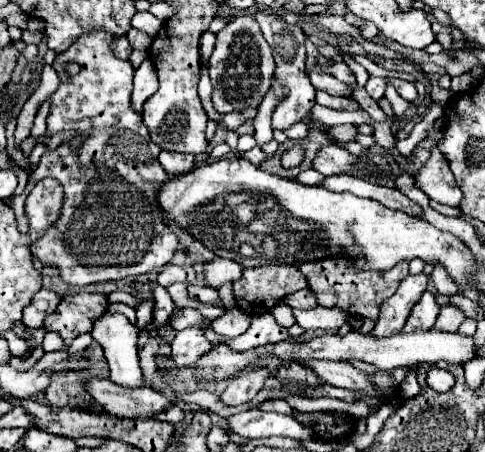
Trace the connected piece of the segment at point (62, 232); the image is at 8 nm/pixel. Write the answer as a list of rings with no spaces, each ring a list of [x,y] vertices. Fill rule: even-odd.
[[[96,32],[86,34],[80,42],[74,42],[70,50],[62,52],[54,60],[54,68],[60,76],[60,86],[50,98],[50,116],[48,116],[48,132],[64,132],[64,130],[82,130],[88,134],[86,140],[76,138],[56,150],[46,150],[38,168],[30,176],[28,190],[34,188],[46,176],[56,178],[64,186],[64,206],[62,214],[52,230],[36,244],[32,244],[32,256],[38,258],[40,248],[40,262],[44,266],[58,268],[62,280],[72,286],[86,286],[96,282],[108,280],[124,280],[128,276],[138,276],[162,268],[170,262],[172,254],[176,252],[178,238],[172,230],[162,222],[162,210],[156,202],[156,190],[168,180],[168,174],[158,162],[160,148],[150,142],[148,128],[142,122],[142,116],[132,110],[130,92],[132,92],[132,76],[134,68],[128,60],[120,60],[110,50],[112,34]],[[76,62],[80,72],[76,76],[66,74],[66,64]]]

